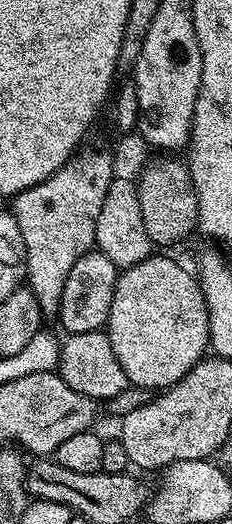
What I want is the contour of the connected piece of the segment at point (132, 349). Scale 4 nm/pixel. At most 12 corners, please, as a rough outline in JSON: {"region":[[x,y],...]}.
{"region":[[159,253],[117,273],[106,327],[129,383],[209,349],[197,275]]}

